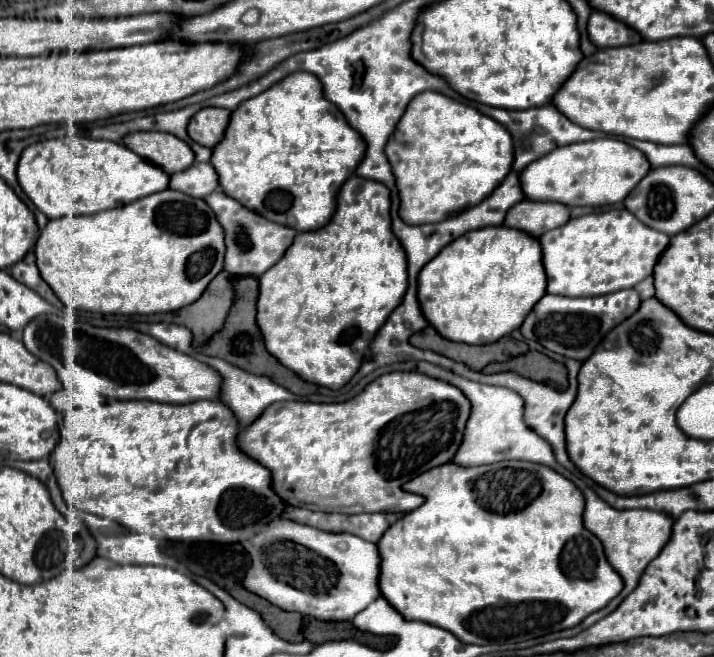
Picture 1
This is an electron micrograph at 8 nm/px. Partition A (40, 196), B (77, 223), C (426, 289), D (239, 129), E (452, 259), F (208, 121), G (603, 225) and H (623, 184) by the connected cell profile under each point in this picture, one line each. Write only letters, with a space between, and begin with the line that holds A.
A
B
C E
D
F
G
H

